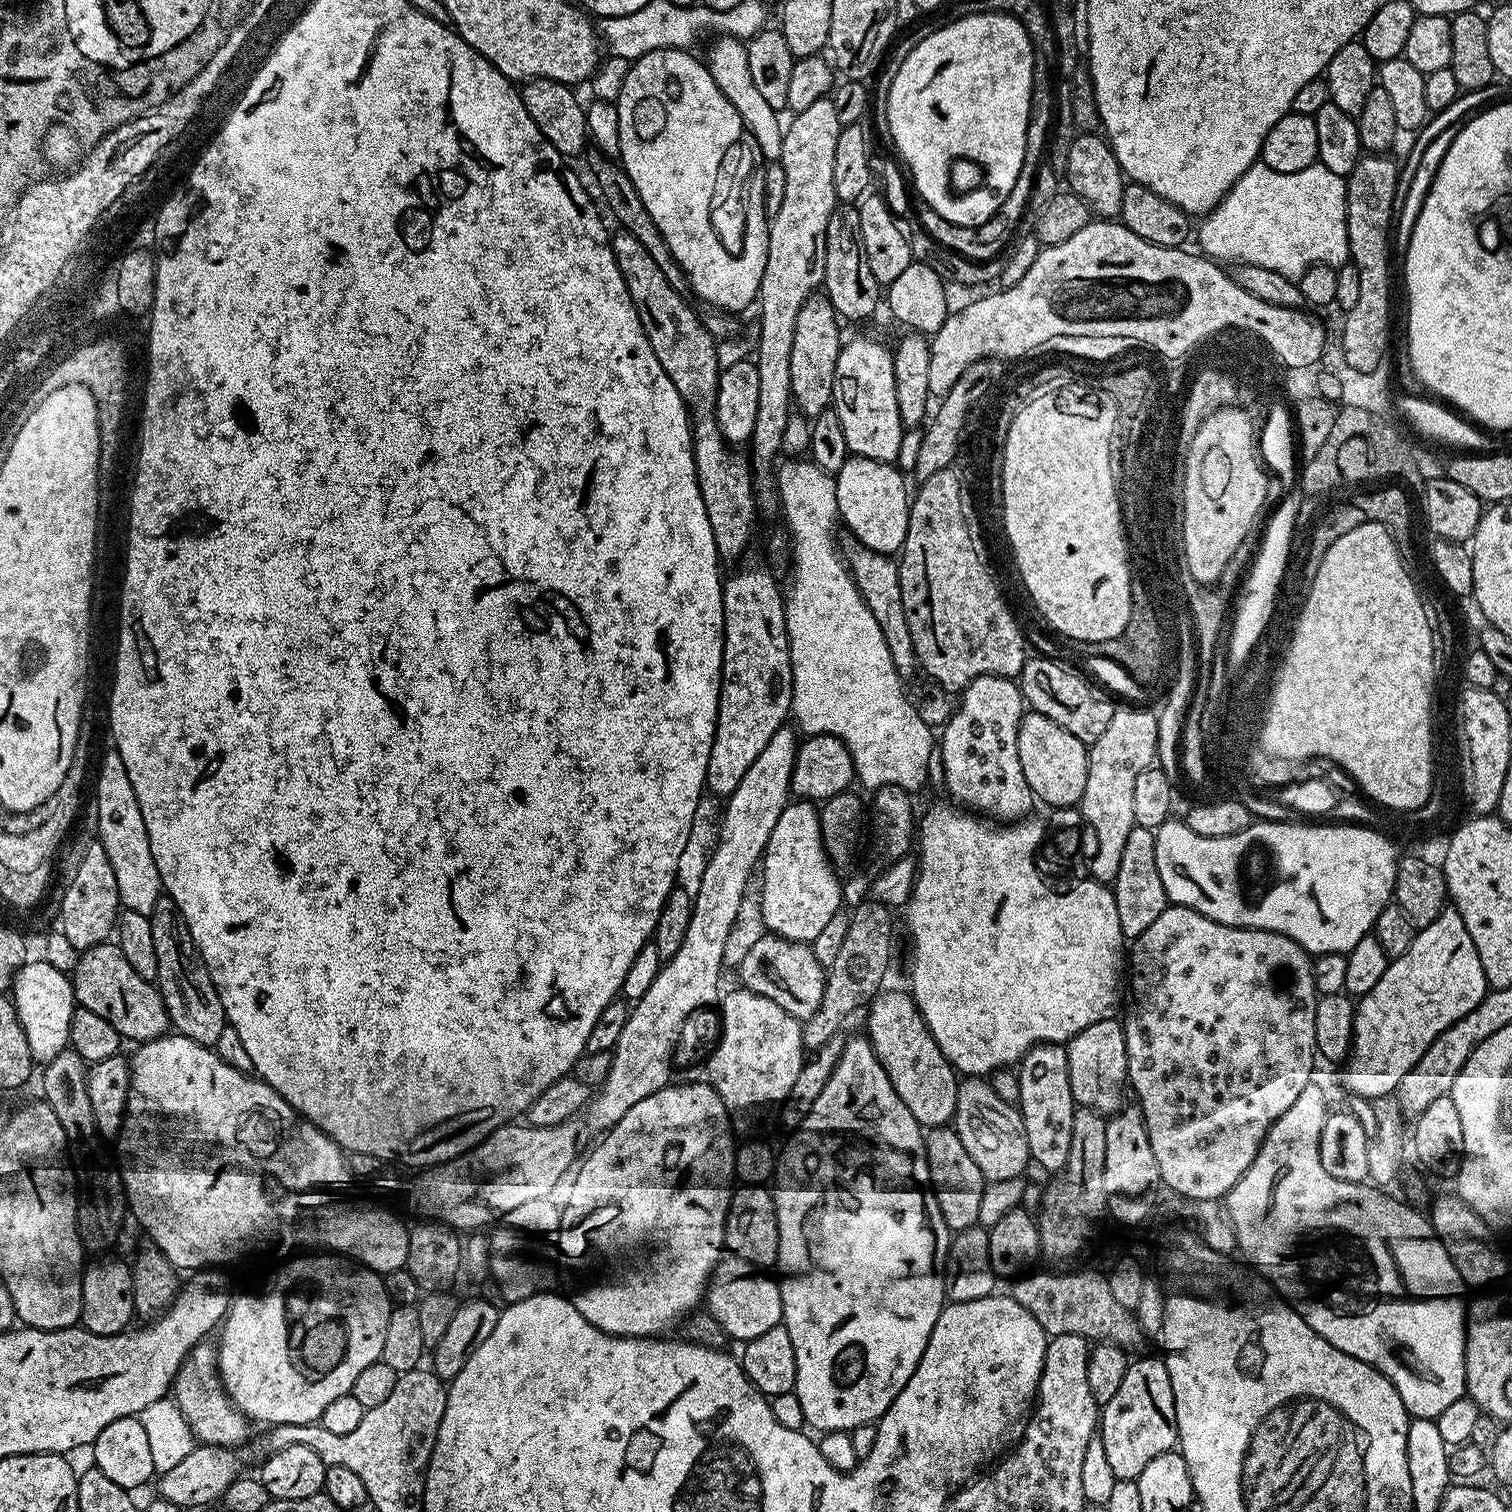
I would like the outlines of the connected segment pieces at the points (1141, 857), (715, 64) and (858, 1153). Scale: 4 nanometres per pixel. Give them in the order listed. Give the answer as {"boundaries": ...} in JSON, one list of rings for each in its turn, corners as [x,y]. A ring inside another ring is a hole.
{"boundaries":[[[[1132,828],[1130,838],[1126,838],[1126,847],[1122,850],[1122,863],[1118,865],[1118,874],[1111,885],[1118,906],[1118,922],[1122,926],[1125,938],[1135,938],[1170,906],[1166,886],[1158,878],[1158,866],[1154,858],[1155,831],[1151,828]]],[[[717,35],[712,41],[712,49],[706,55],[706,63],[718,90],[722,90],[724,97],[738,110],[742,122],[748,127],[752,142],[756,145],[759,155],[765,161],[779,161],[784,128],[781,117],[772,109],[770,102],[764,101],[762,93],[758,91],[750,78],[750,58],[745,41],[730,36]],[[765,156],[765,157],[764,157]]],[[[867,1035],[848,1036],[844,1041],[844,1049],[826,1082],[822,1086],[822,1094],[814,1098],[814,1106],[804,1116],[799,1128],[791,1133],[792,1141],[788,1149],[782,1152],[774,1177],[774,1195],[776,1197],[776,1213],[778,1214],[778,1258],[776,1264],[784,1277],[778,1283],[782,1294],[784,1319],[782,1327],[790,1334],[790,1342],[794,1342],[794,1358],[796,1359],[796,1387],[794,1389],[798,1402],[802,1402],[804,1423],[810,1429],[817,1428],[817,1433],[851,1432],[863,1424],[876,1424],[884,1411],[898,1398],[898,1394],[910,1382],[910,1374],[918,1366],[922,1354],[926,1350],[926,1342],[930,1342],[930,1334],[934,1330],[934,1322],[938,1322],[938,1314],[946,1303],[944,1294],[944,1263],[948,1257],[948,1241],[950,1229],[942,1218],[942,1210],[938,1210],[936,1191],[932,1189],[932,1179],[928,1169],[928,1159],[924,1149],[925,1133],[914,1114],[906,1110],[906,1102],[898,1098],[894,1086],[890,1086],[890,1078],[886,1070],[882,1070],[882,1062],[874,1054],[872,1044]]]]}

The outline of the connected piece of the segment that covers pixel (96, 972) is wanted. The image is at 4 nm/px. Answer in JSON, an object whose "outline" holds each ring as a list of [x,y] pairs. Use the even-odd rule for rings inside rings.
{"outline":[[[105,942],[83,949],[70,973],[70,979],[77,1005],[106,1018],[106,1022],[110,1022],[110,1026],[114,1026],[125,1041],[153,1040],[169,1031],[166,1006],[159,988],[153,981],[142,978],[142,974],[138,974],[138,970],[126,962],[126,954],[122,954],[115,943]]]}

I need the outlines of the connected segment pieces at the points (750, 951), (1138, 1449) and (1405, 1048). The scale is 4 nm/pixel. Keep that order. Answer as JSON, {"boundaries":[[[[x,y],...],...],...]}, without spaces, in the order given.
{"boundaries":[[[[763,935],[745,950],[740,960],[739,983],[754,994],[762,994],[762,998],[770,998],[770,1002],[778,1002],[794,1019],[808,1020],[822,1003],[826,969],[814,958],[807,943]]],[[[1144,1356],[1141,1360],[1133,1359],[1129,1363],[1122,1386],[1118,1386],[1114,1398],[1110,1398],[1110,1402],[1106,1402],[1099,1413],[1098,1439],[1106,1449],[1106,1462],[1110,1462],[1110,1470],[1114,1470],[1117,1480],[1137,1480],[1147,1464],[1158,1458],[1158,1454],[1166,1454],[1177,1447],[1174,1390],[1163,1359]]],[[[1445,907],[1437,920],[1413,935],[1410,950],[1389,963],[1386,974],[1378,978],[1374,990],[1359,997],[1352,1031],[1352,1051],[1343,1065],[1345,1090],[1364,1100],[1376,1100],[1379,1096],[1391,1097],[1418,1058],[1426,1054],[1430,1042],[1434,1042],[1442,1030],[1470,1014],[1470,1010],[1474,1010],[1474,1006],[1478,1006],[1489,991],[1478,950],[1465,923],[1454,907]]]]}

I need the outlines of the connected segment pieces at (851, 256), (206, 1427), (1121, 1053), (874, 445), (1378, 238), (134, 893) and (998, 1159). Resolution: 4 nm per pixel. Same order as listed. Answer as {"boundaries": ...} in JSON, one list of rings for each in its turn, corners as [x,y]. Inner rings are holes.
{"boundaries":[[[[841,203],[832,213],[830,214],[830,222],[826,226],[826,258],[824,259],[824,283],[822,285],[823,291],[828,297],[828,301],[834,306],[837,317],[843,318],[845,321],[848,320],[864,320],[867,316],[872,316],[876,312],[876,307],[881,307],[882,304],[882,286],[874,278],[874,273],[870,271],[870,262],[866,262],[866,246],[862,246],[862,218],[858,218],[858,207],[853,206],[851,203]]],[[[208,1343],[196,1344],[192,1353],[185,1358],[176,1375],[176,1381],[172,1383],[170,1396],[176,1401],[178,1410],[182,1410],[186,1422],[190,1422],[190,1430],[199,1443],[239,1449],[240,1444],[247,1442],[253,1425],[226,1394],[224,1383],[220,1381],[220,1367],[216,1365],[217,1345]]],[[[1116,1018],[1094,1022],[1094,1026],[1086,1026],[1086,1030],[1068,1041],[1066,1047],[1070,1066],[1070,1090],[1077,1105],[1093,1108],[1101,1114],[1120,1111],[1128,1079],[1128,1055],[1123,1023]]],[[[864,336],[850,341],[849,344],[847,341],[838,354],[832,402],[834,411],[838,414],[838,422],[842,422],[842,434],[846,434],[846,446],[851,455],[885,462],[895,461],[905,426],[898,414],[898,397],[894,390],[894,362],[889,345],[879,344],[876,340],[867,340]]],[[[1368,154],[1360,159],[1358,166],[1352,171],[1352,175],[1347,177],[1346,183],[1348,186],[1348,201],[1346,202],[1346,230],[1348,231],[1348,255],[1351,263],[1353,263],[1359,272],[1359,282],[1361,287],[1358,293],[1357,301],[1354,306],[1345,311],[1344,326],[1342,328],[1342,339],[1340,345],[1343,350],[1343,358],[1350,368],[1358,370],[1358,372],[1372,372],[1378,368],[1381,362],[1385,361],[1386,348],[1388,346],[1388,334],[1390,332],[1390,260],[1388,258],[1388,231],[1392,228],[1392,211],[1398,208],[1396,203],[1396,183],[1398,182],[1398,174],[1400,173],[1397,161],[1391,160],[1391,155],[1388,154]]],[[[108,750],[105,754],[104,761],[100,764],[100,773],[96,776],[96,824],[100,827],[98,842],[110,858],[110,866],[114,866],[114,878],[118,878],[121,905],[127,911],[151,917],[154,906],[162,894],[160,875],[158,866],[154,866],[154,854],[150,854],[150,838],[146,834],[146,822],[142,822],[142,810],[138,810],[134,786],[130,786],[130,774],[126,774],[126,766],[114,750]]],[[[964,1078],[957,1083],[954,1127],[985,1181],[1020,1178],[1030,1167],[1026,1126],[1020,1109],[1010,1102],[1002,1102],[987,1079]]]]}

